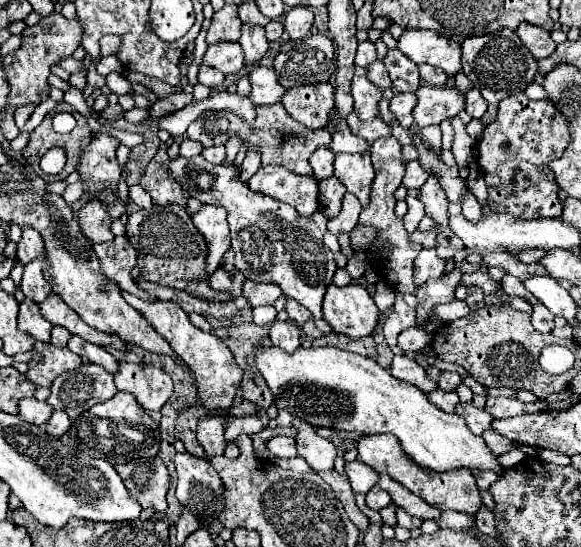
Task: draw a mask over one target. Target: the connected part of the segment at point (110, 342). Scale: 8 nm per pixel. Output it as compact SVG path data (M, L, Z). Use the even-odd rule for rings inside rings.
M51 294L43 304L39 304L39 308L41 308L43 316L45 316L51 324L63 326L63 328L67 328L71 334L81 336L81 338L89 340L91 344L111 346L111 348L115 348L115 350L119 350L119 352L127 352L127 350L129 350L127 342L125 342L123 338L119 338L117 334L99 332L99 330L87 326L87 324L83 322L83 318L77 316L77 312L73 312L73 310L63 302L63 298L57 296L57 294Z

